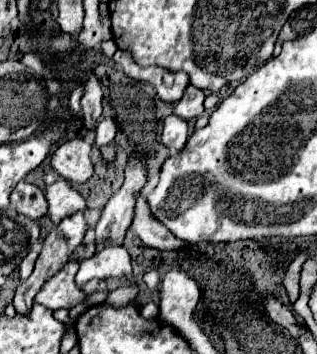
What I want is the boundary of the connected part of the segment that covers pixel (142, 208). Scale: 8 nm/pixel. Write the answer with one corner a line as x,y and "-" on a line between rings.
140,194
136,198
136,216
132,222
132,230
138,234
138,238
150,246
150,248
158,248
158,250
182,250
186,248
186,242
174,238
166,228
160,226
160,222
154,222
154,218
150,216
150,212
146,210
146,196

